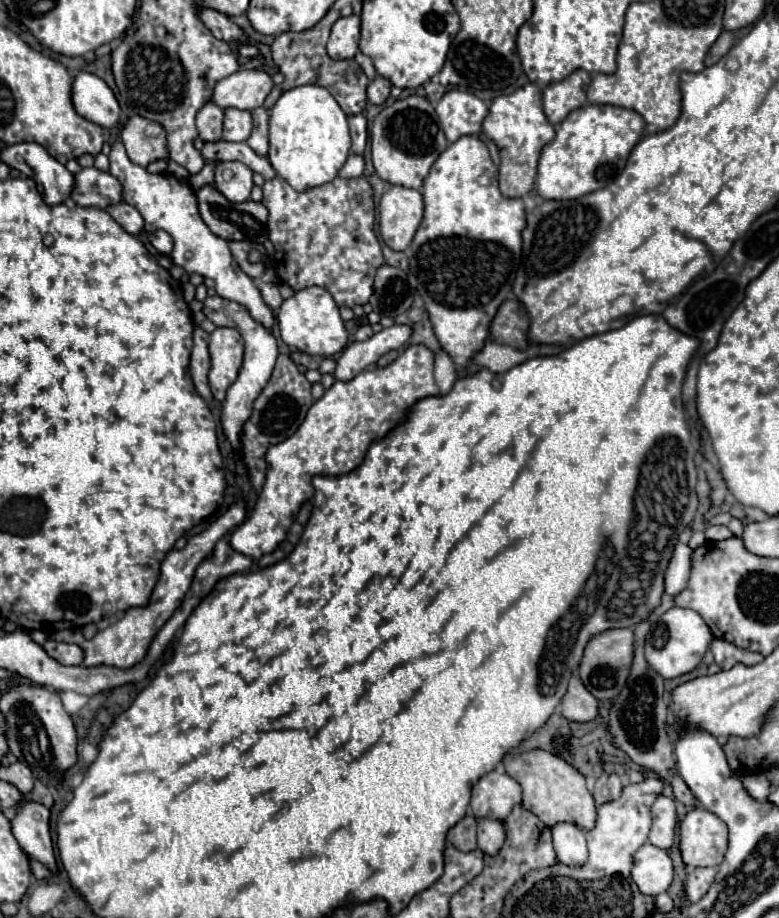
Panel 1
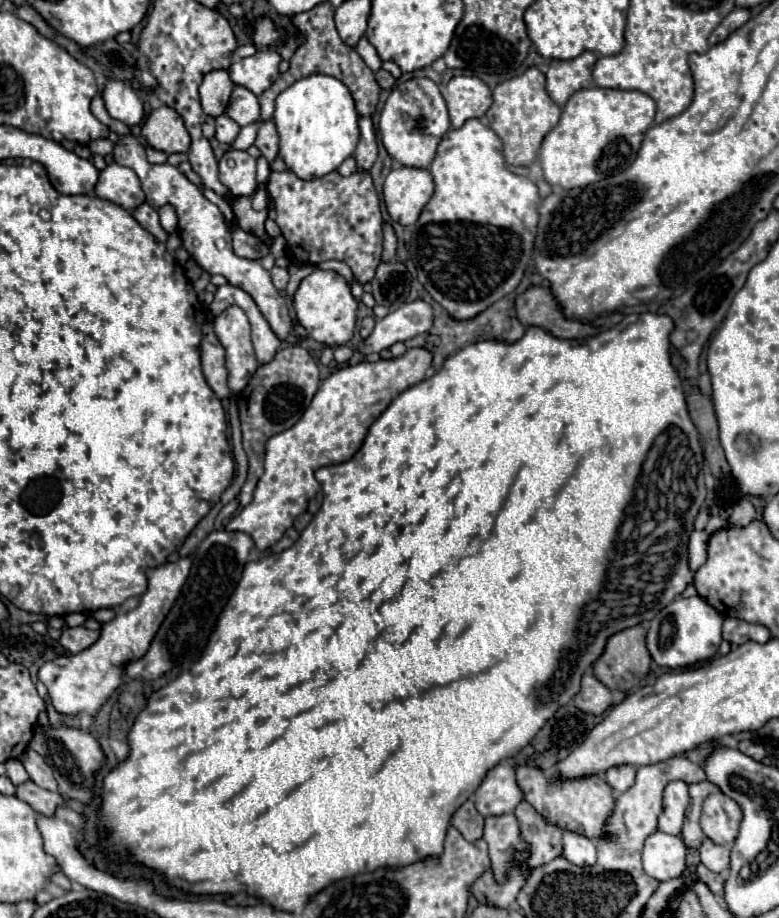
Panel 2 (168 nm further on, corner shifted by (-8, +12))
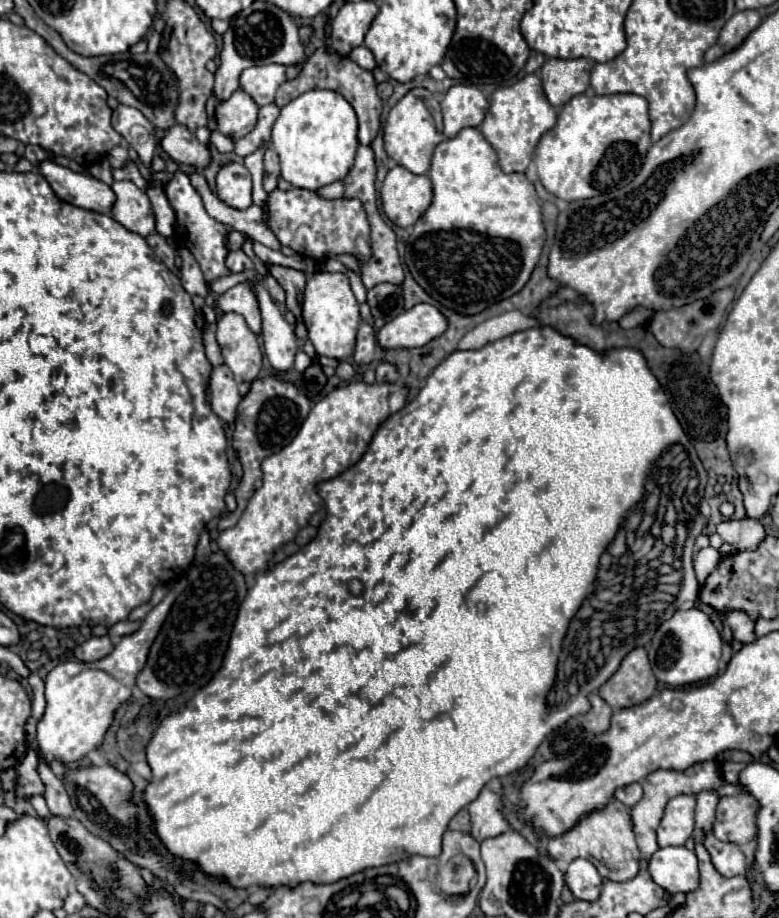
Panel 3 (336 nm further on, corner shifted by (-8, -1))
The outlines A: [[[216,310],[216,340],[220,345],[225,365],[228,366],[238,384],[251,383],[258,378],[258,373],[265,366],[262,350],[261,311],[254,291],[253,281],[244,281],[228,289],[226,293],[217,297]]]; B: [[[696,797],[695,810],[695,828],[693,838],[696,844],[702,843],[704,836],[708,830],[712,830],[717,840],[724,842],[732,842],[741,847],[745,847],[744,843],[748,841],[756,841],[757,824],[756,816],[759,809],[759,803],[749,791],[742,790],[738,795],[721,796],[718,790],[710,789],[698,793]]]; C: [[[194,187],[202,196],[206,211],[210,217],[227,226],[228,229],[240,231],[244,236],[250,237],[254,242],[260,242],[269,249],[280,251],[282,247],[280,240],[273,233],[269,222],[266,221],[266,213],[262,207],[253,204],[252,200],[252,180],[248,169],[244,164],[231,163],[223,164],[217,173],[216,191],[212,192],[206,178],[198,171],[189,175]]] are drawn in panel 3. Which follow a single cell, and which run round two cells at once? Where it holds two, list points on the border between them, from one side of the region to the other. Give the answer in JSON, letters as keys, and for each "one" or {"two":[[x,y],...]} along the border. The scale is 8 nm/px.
{"A":{"two":[[218,313],[237,312],[247,325],[259,335]]},"B":{"two":[[721,796],[716,806],[711,829]]},"C":{"two":[[214,194],[235,208],[242,209],[252,204]]}}

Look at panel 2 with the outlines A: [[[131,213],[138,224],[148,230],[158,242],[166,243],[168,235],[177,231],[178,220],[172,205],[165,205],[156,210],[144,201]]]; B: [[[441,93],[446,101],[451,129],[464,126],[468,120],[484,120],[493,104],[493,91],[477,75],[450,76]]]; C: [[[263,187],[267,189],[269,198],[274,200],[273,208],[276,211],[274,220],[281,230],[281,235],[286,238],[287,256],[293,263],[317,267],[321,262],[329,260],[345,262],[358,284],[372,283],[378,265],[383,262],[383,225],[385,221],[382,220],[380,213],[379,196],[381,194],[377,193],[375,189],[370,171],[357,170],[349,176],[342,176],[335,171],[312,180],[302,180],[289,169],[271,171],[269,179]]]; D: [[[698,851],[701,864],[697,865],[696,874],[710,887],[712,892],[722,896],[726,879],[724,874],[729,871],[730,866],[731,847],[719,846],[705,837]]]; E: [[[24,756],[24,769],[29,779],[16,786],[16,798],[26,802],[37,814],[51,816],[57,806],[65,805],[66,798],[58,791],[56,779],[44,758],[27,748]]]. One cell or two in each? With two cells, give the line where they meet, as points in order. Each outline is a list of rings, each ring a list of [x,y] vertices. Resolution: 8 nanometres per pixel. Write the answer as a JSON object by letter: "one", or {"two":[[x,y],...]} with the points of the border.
{"A":{"two":[[157,210],[158,221],[168,234]]},"B":"one","C":"one","D":{"two":[[701,863],[712,871],[723,874]]},"E":{"two":[[29,779],[41,787],[56,792]]}}

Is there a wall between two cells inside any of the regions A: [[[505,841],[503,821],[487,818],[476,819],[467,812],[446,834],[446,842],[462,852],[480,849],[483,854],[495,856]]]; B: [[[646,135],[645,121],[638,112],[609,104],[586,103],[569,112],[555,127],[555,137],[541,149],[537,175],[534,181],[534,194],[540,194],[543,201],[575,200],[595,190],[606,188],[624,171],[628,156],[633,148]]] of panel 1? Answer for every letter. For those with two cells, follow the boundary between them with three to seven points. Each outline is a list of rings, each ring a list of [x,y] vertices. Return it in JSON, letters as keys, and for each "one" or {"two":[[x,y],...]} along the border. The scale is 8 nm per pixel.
{"A":{"two":[[477,819],[476,834],[477,848]]},"B":"one"}

